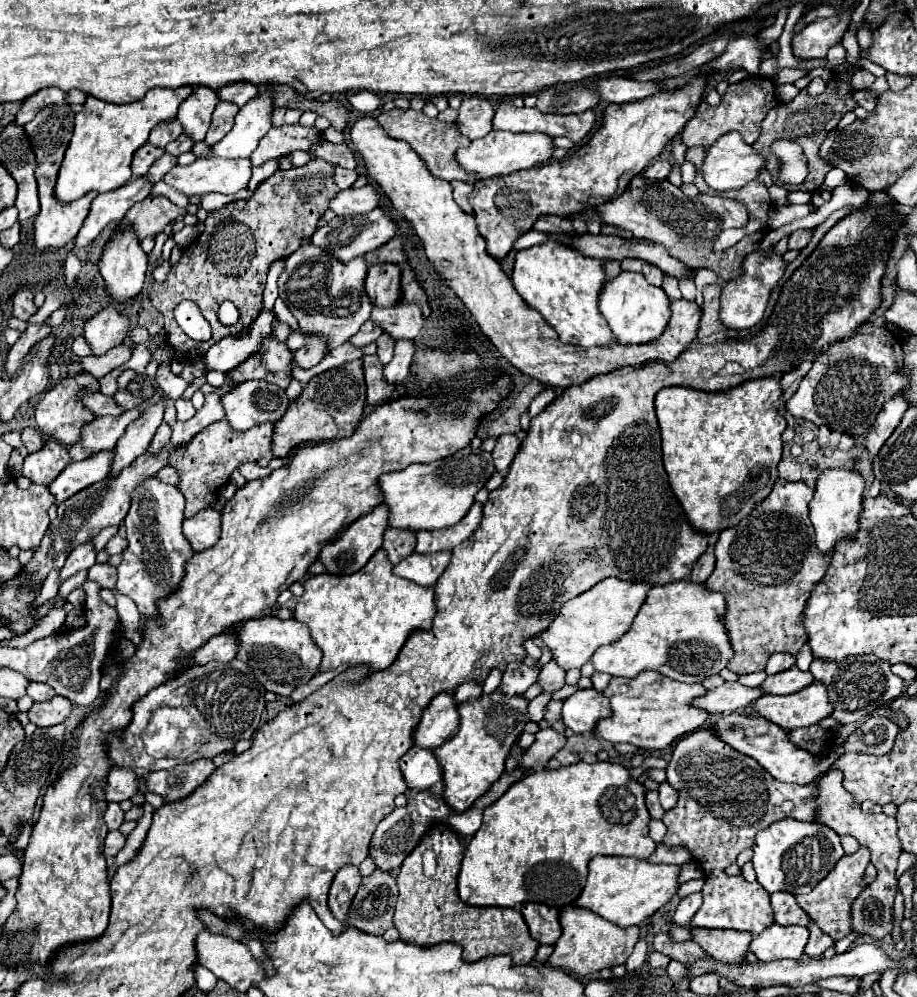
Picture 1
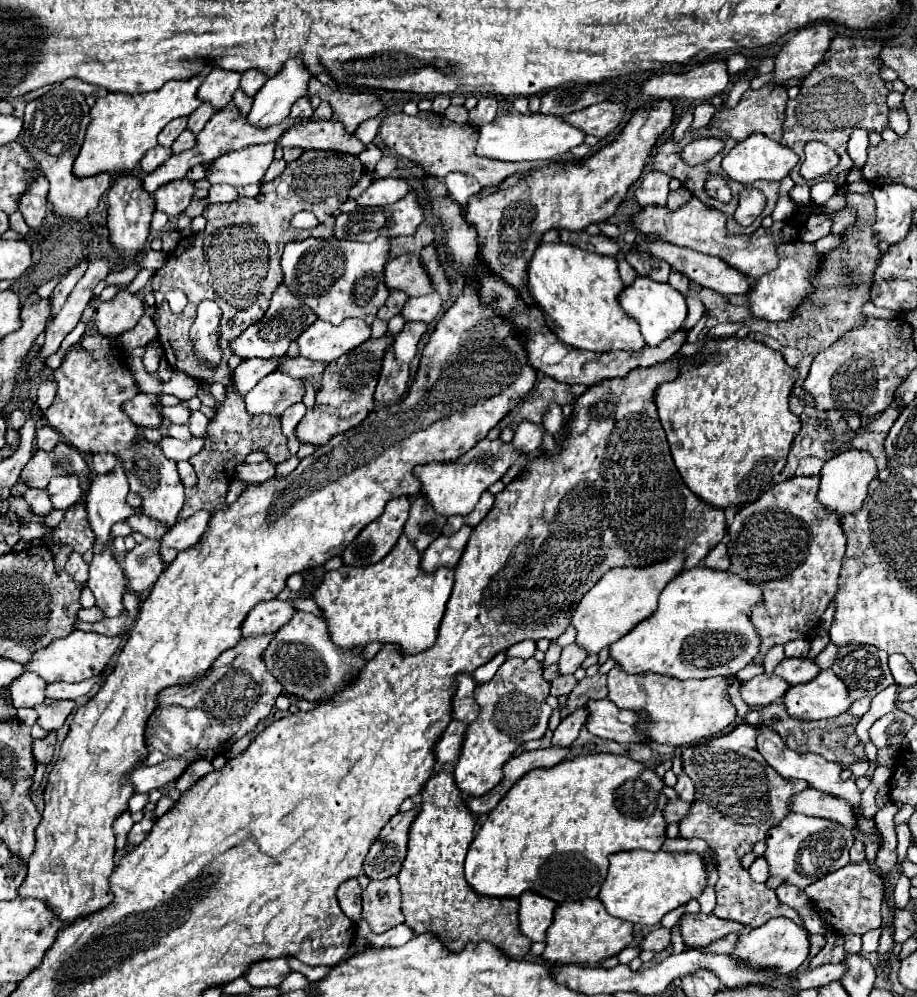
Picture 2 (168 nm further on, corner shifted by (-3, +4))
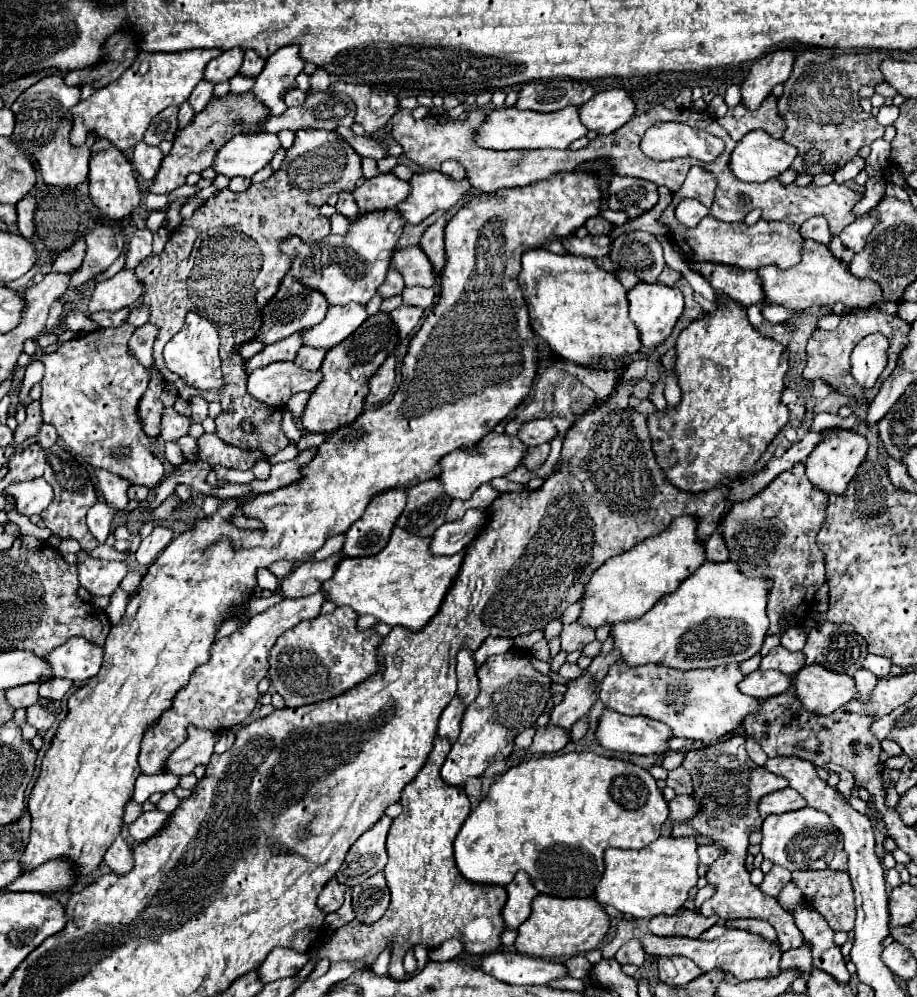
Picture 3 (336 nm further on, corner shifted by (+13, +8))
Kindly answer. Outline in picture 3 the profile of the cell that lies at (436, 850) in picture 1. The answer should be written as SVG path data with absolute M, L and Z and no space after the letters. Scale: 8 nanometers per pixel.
M438 736L424 768L402 790L400 804L404 810L396 820L392 820L386 842L388 864L384 874L392 892L392 902L384 918L370 926L352 920L338 928L328 944L312 950L310 958L328 958L330 962L364 958L364 962L372 964L376 956L390 946L390 976L402 980L407 975L403 958L410 946L422 944L432 950L448 938L462 938L464 926L478 916L488 916L492 920L494 934L486 944L464 942L468 944L466 950L472 954L488 954L500 946L500 934L504 930L500 910L506 902L506 890L496 884L470 882L456 870L452 842L470 814L470 800L462 788L450 786L440 778L440 768L450 749L450 740Z

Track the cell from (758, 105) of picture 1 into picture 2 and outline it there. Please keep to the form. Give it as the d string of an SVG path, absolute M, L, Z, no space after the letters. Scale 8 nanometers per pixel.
M764 84L760 90L746 90L742 100L734 106L734 108L720 108L712 120L708 122L708 128L718 128L722 132L728 134L728 138L732 140L744 140L748 134L752 132L760 132L764 136L768 136L770 140L780 140L782 138L782 114L784 114L784 106L786 106L788 94L784 86L774 86L774 84Z

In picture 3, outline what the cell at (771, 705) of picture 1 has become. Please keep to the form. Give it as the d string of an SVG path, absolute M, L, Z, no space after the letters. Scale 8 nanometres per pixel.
M818 664L804 666L794 676L794 690L800 694L806 710L818 714L832 714L836 708L850 702L856 694L854 678L826 670Z

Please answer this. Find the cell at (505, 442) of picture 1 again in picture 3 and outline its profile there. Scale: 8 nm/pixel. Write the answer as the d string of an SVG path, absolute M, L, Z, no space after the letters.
M540 418L540 420L532 420L526 422L522 426L522 430L518 432L518 438L526 444L526 446L538 446L544 442L550 442L558 436L558 430L554 428L550 418Z

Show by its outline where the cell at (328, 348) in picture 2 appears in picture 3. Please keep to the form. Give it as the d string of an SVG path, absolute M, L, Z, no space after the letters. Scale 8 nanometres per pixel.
M350 302L346 306L330 306L322 324L304 332L304 344L308 346L336 346L348 338L368 318L366 306Z

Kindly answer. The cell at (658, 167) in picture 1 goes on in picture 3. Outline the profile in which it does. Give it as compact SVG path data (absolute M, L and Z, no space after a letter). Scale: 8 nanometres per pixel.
M612 176L608 186L608 208L626 212L628 220L642 216L658 202L658 186L648 180Z

